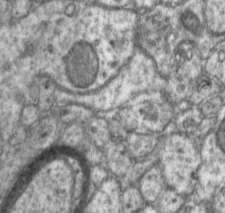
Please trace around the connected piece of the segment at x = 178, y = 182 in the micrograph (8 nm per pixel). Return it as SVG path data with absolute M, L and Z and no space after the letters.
M178 131L165 135L158 164L166 187L185 197L193 196L201 155L199 145L191 135Z

